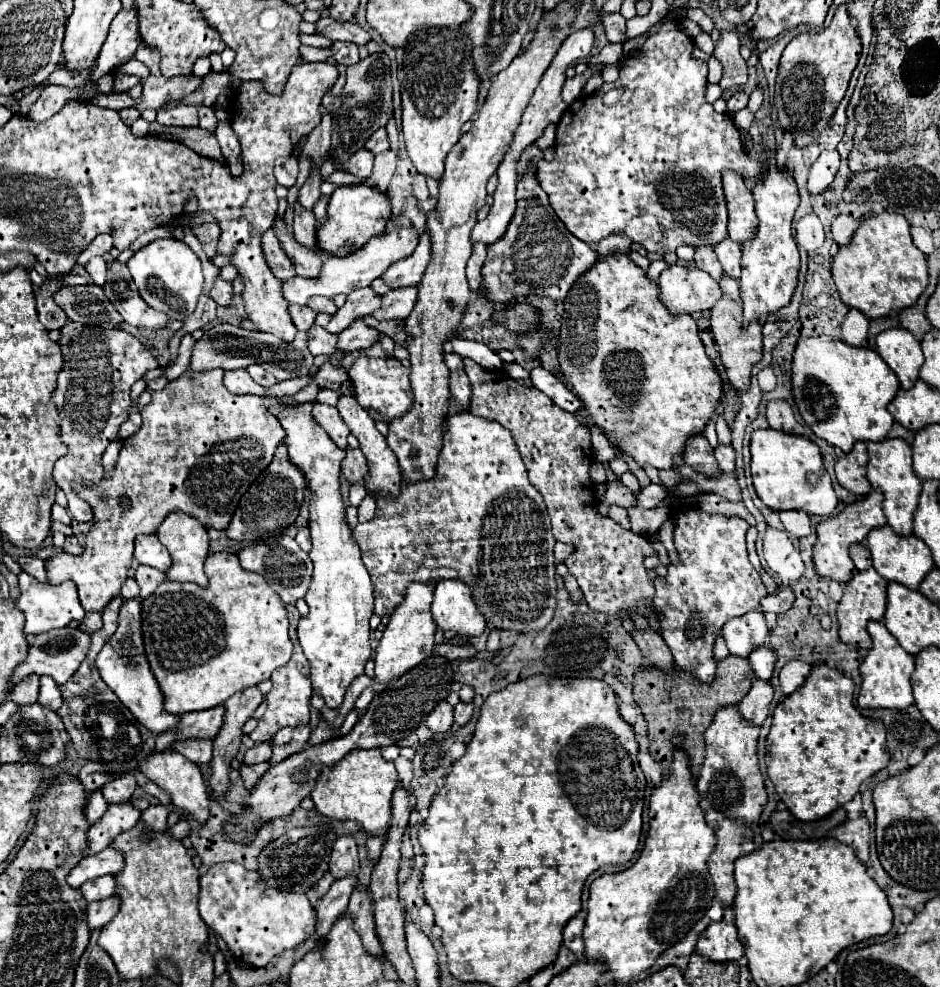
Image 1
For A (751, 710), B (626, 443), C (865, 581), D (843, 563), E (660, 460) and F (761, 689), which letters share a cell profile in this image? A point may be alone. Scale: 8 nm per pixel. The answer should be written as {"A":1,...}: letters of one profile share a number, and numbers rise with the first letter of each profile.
{"A":1,"B":2,"C":3,"D":4,"E":2,"F":1}

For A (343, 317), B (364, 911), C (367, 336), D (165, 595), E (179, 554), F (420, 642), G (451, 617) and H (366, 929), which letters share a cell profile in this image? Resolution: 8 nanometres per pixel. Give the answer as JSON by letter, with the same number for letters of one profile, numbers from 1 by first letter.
{"A":1,"B":2,"C":3,"D":4,"E":5,"F":6,"G":7,"H":2}

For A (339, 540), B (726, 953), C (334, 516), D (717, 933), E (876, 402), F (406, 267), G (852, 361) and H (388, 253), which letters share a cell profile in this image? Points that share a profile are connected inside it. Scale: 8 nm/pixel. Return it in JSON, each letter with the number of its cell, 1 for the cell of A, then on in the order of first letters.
{"A":1,"B":2,"C":1,"D":2,"E":3,"F":4,"G":3,"H":5}

